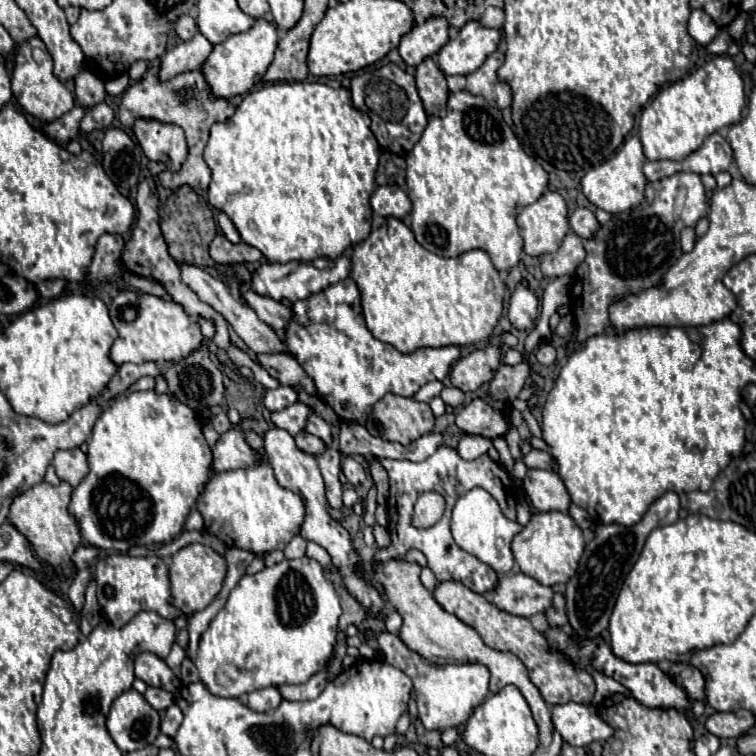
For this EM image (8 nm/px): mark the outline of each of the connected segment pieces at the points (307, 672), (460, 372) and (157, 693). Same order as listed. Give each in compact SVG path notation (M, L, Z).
M312 558L282 560L272 568L264 568L258 574L244 576L230 592L226 604L210 622L208 630L200 638L198 656L194 664L200 672L204 686L224 698L238 698L252 690L280 684L302 684L312 674L324 670L332 658L338 618L342 614L338 596L334 594L332 584L324 578L322 566Z
M488 346L484 350L474 350L452 366L450 380L462 392L474 392L482 384L492 380L494 370L498 366L500 366L500 348Z
M148 688L146 692L144 692L144 698L146 698L146 702L152 706L152 708L156 708L156 710L166 710L170 704L174 704L174 696L170 694L170 692L166 692L166 690L162 690L162 688Z

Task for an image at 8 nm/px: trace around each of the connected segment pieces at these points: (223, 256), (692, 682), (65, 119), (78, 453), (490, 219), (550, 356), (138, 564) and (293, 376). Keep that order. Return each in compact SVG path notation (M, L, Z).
M218 234L210 244L210 256L218 264L230 264L230 262L258 262L262 260L262 252L254 246L248 246L244 242L230 244L222 234Z
M692 668L692 676L690 678L678 678L680 686L684 686L684 690L688 692L690 700L704 700L706 692L704 692L704 676Z
M76 104L68 114L64 114L62 118L54 120L52 124L46 124L46 134L58 142L68 142L74 136L78 136L78 126L80 126L80 118L84 114L86 108L82 108L80 104Z
M80 448L58 450L54 456L54 468L56 468L56 474L60 480L64 480L72 488L76 488L82 482L82 478L88 474L86 454Z
M466 90L448 96L446 118L430 118L422 138L406 156L406 186L412 200L412 232L416 240L442 258L480 248L492 258L496 270L510 270L518 264L522 236L516 226L516 216L524 206L534 204L542 196L546 184L548 174L522 150L512 128L502 120L498 106Z
M550 342L542 344L534 354L536 354L536 360L538 360L540 364L552 364L552 362L556 360L556 348L554 348Z
M110 552L96 562L94 580L98 604L106 620L116 628L122 628L140 610L154 610L168 620L174 620L180 614L178 608L170 604L168 566L158 556L128 556L127 553Z
M260 354L258 362L280 384L302 386L302 390L310 396L318 394L318 392L314 392L314 380L310 380L310 376L306 376L306 372L302 372L302 366L292 356L288 356L288 354Z

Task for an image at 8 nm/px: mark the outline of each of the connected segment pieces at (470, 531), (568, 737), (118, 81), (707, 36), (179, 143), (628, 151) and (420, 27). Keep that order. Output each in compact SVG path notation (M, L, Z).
M472 488L464 496L460 496L452 510L452 536L456 544L462 550L480 558L482 562L486 562L488 566L492 566L498 574L506 574L512 570L514 556L510 550L510 542L520 530L522 526L518 522L504 518L498 502L482 488Z
M576 702L554 706L552 722L564 742L572 746L588 746L590 742L608 740L614 736L614 728L598 716L596 708Z
M122 74L122 76L116 76L114 80L108 80L106 82L106 92L112 94L112 96L118 96L126 90L126 86L130 84L130 76L128 74Z
M692 10L690 22L688 22L688 32L698 44L706 46L718 36L718 26L712 22L712 18L704 10Z
M138 118L132 126L132 132L150 160L162 160L168 164L168 170L176 172L186 160L188 148L184 130L176 124L166 124L154 118Z
M628 136L622 144L622 148L616 152L616 156L596 168L592 168L584 178L582 178L582 192L584 196L598 208L610 212L610 214L618 214L618 212L626 212L634 206L638 206L642 202L642 192L646 186L646 176L642 172L646 162L646 156L642 152L642 142L638 136Z
M442 16L416 24L408 34L402 36L398 52L408 66L418 66L424 58L434 56L448 42L450 24Z

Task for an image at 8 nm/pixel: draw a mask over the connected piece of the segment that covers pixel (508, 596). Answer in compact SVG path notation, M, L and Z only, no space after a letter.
M522 572L498 578L496 586L488 594L496 608L526 618L542 614L552 604L552 588Z

